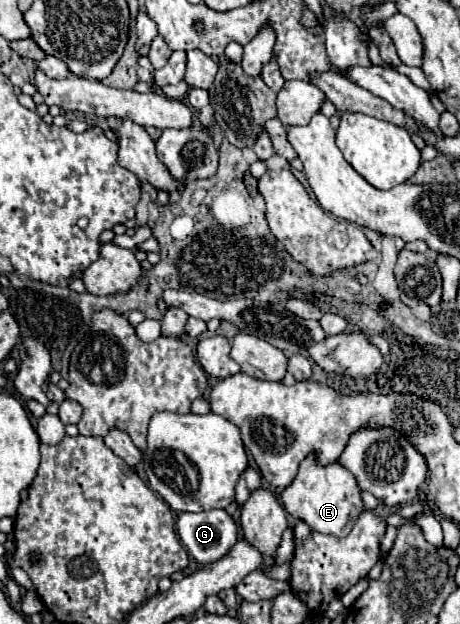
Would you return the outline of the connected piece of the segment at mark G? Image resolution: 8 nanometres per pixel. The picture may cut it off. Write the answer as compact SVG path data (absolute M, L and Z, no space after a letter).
M223 509L181 513L177 519L177 533L185 549L201 565L221 559L237 543L237 525Z

